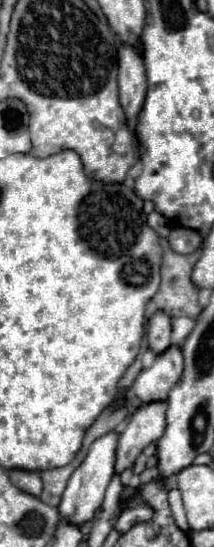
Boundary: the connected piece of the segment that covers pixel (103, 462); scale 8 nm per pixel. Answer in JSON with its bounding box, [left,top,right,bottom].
[59,431,119,523]

